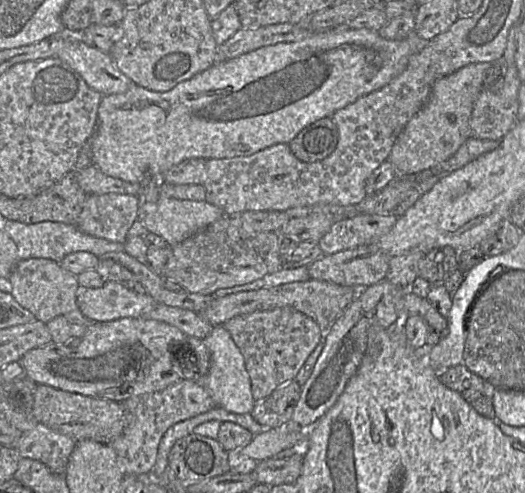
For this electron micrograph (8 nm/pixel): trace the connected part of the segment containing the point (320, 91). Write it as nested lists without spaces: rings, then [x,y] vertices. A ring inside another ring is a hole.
[[[329,29],[317,32],[300,41],[264,46],[229,60],[214,62],[207,69],[178,83],[169,91],[152,91],[139,85],[131,84],[126,92],[103,96],[100,101],[95,131],[90,139],[92,165],[97,167],[106,176],[129,183],[142,184],[146,178],[157,178],[161,182],[162,175],[165,171],[188,159],[200,158],[209,160],[215,158],[234,158],[254,154],[278,143],[288,144],[306,126],[321,118],[331,117],[337,110],[387,85],[405,70],[409,57],[421,51],[429,41],[420,38],[414,30],[402,40],[388,40],[381,37],[378,31],[369,29]]]

